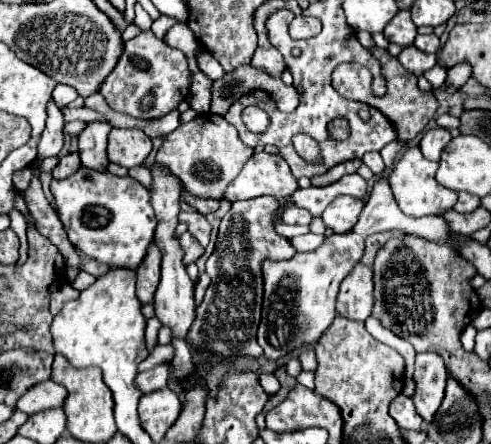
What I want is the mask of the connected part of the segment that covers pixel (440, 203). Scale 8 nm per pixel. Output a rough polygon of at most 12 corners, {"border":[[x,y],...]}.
{"border":[[410,147],[388,183],[402,213],[442,215],[456,191],[434,175],[438,163]]}

